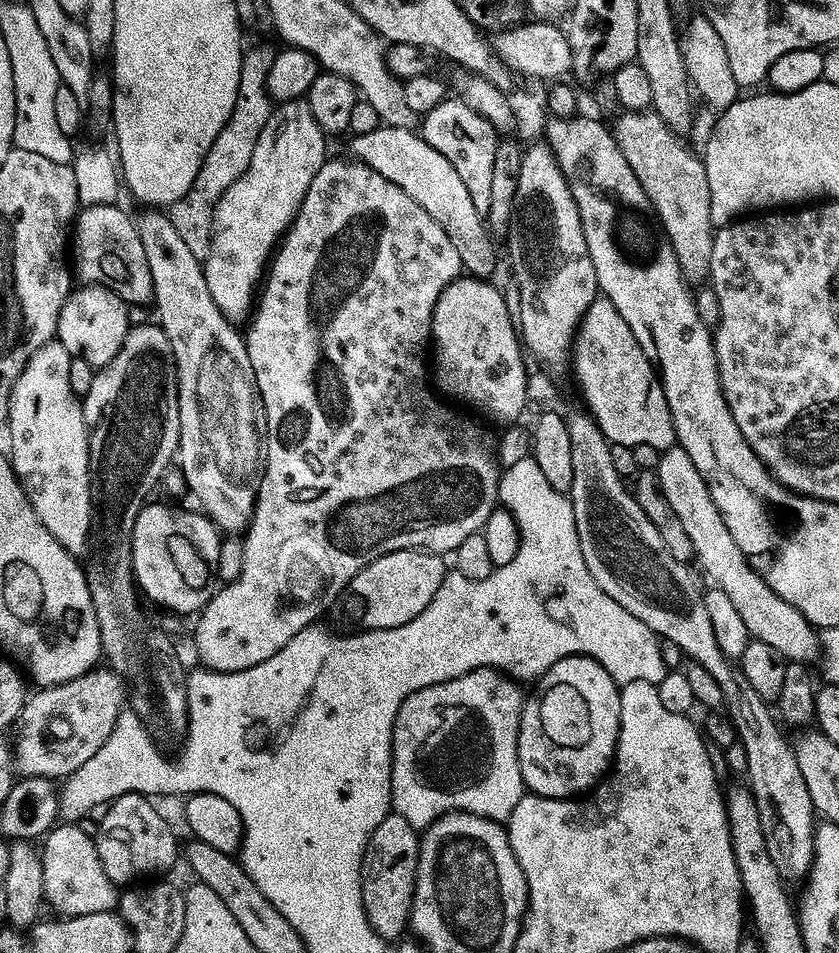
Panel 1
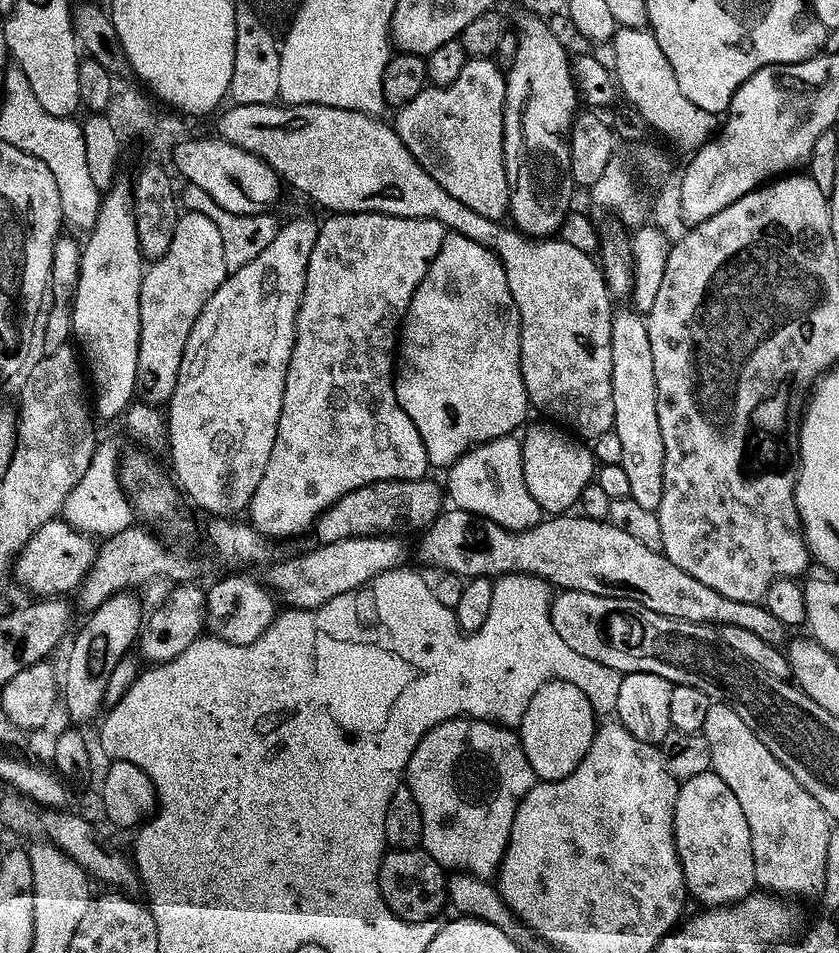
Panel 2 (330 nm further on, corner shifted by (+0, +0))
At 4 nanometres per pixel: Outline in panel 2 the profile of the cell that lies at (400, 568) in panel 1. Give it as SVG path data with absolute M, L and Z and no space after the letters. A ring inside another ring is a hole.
M452 506L441 511L436 521L423 529L421 536L424 537L416 548L416 556L428 568L455 572L465 578L499 578L513 574L538 576L549 585L557 584L555 587L560 590L621 596L654 610L654 614L675 620L709 626L738 626L741 630L752 631L762 638L762 642L777 646L786 640L786 625L778 622L763 603L734 602L734 598L710 590L710 586L674 566L663 551L655 552L650 546L642 546L642 542L607 520L592 520L583 514L553 515L541 519L533 528L509 532L482 516Z

